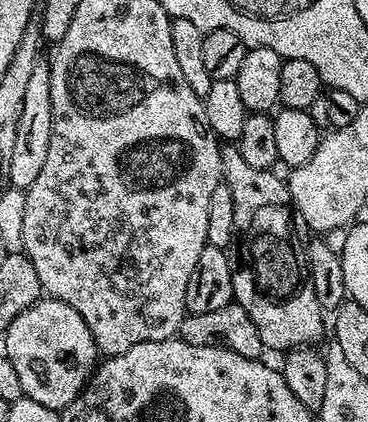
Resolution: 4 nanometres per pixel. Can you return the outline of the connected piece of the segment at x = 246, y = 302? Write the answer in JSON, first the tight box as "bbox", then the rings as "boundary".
{"bbox":[229,270,325,352],"boundary":[[[240,270],[234,271],[229,283],[232,299],[248,313],[253,324],[257,325],[257,332],[266,349],[283,350],[287,352],[292,349],[300,349],[306,346],[316,345],[324,330],[325,311],[317,300],[316,292],[301,292],[299,297],[288,303],[274,305],[265,300],[256,288],[252,286],[251,278],[242,274]]]}

